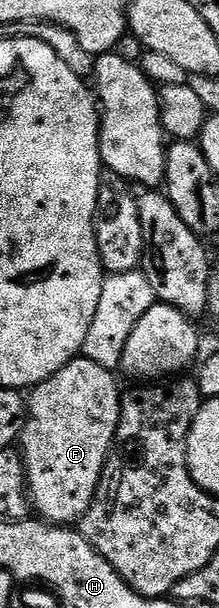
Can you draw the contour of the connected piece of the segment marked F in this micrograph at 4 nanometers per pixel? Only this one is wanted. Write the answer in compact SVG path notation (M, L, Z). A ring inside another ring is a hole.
M78 356L66 364L54 376L31 391L28 403L28 418L18 439L18 450L24 460L24 472L28 483L28 496L41 519L53 524L76 524L84 517L96 495L116 429L120 423L120 399L122 390L116 387L117 375L94 364L94 360Z

